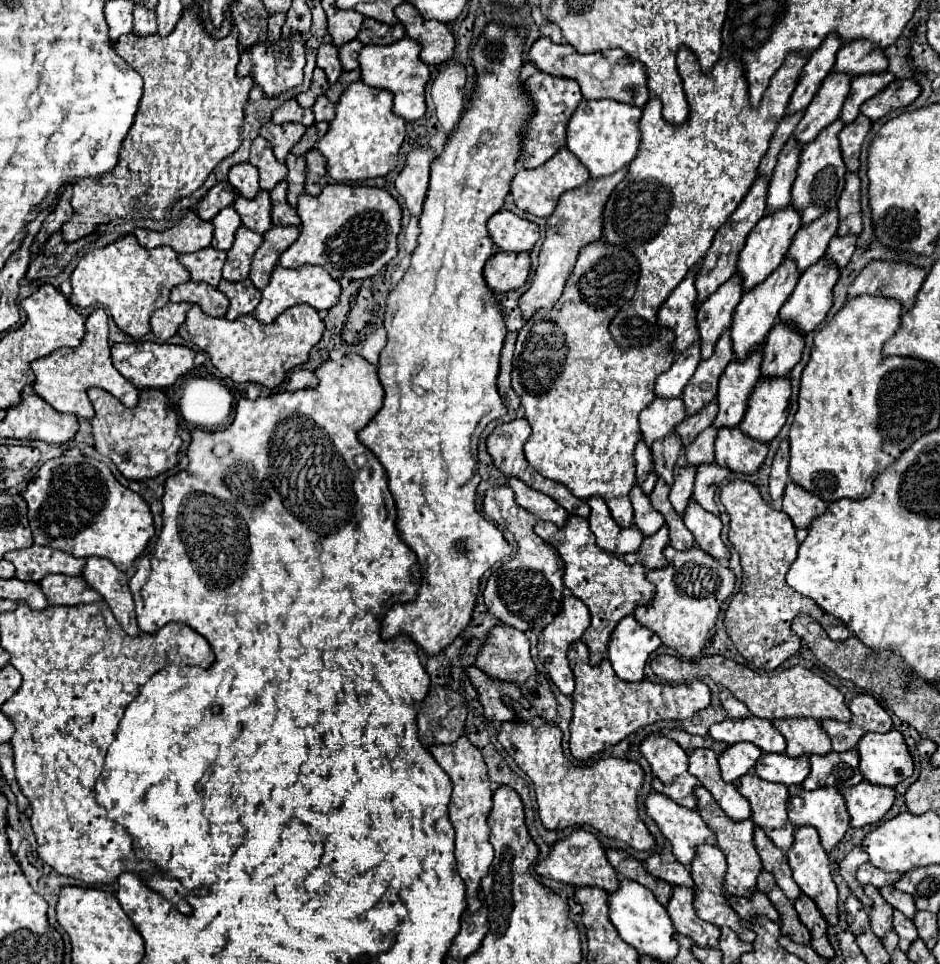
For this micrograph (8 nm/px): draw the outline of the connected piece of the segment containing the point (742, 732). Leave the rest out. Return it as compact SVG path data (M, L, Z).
M747 717L739 721L721 721L709 729L709 735L727 745L735 745L739 741L755 743L763 753L785 753L785 739L773 727L771 721L759 717Z

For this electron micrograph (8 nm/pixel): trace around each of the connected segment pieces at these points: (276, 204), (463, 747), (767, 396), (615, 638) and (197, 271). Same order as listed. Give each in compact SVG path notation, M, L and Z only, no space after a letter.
M287 181L277 183L271 195L271 219L273 225L299 225L299 217L287 203Z
M461 737L453 745L435 745L431 749L435 761L453 781L453 795L449 803L449 817L455 827L455 857L457 857L457 871L467 885L467 913L475 913L481 907L479 901L479 887L481 879L487 875L489 865L493 861L493 847L489 843L491 829L487 825L487 815L491 811L491 781L487 777L485 761L477 747L469 743L467 737Z
M761 379L749 397L749 407L739 423L739 429L755 439L769 443L787 421L787 405L791 397L791 381L785 379Z
M629 615L619 621L611 635L607 659L623 681L643 681L645 663L659 645L661 639L653 631L637 623L633 615Z
M207 247L197 253L179 255L179 261L187 267L193 281L205 281L211 287L217 287L221 281L221 269L223 269L225 257L227 257L225 251Z

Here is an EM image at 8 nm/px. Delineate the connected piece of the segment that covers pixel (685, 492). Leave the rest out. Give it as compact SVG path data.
M677 467L675 469L675 483L671 487L671 505L673 509L683 517L687 503L691 501L693 495L693 479L695 479L695 469L693 467Z

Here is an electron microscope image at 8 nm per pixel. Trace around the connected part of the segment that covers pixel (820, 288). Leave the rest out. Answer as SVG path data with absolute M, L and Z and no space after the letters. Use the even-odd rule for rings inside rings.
M819 259L813 267L809 267L807 271L803 271L801 277L799 277L799 281L797 281L797 285L795 285L795 291L791 293L791 297L787 299L787 303L781 307L781 313L779 313L781 323L795 327L801 335L811 333L825 319L827 311L833 305L831 293L833 293L833 287L835 287L837 279L839 279L839 269L829 259Z

